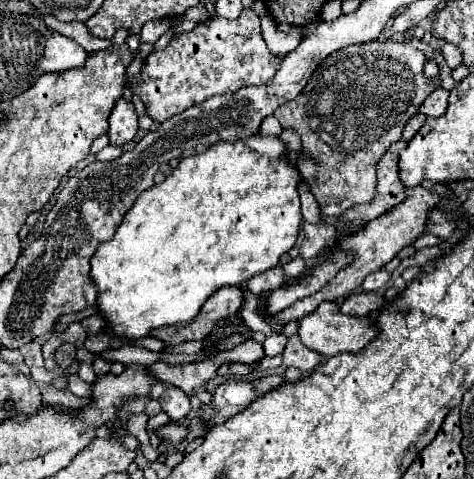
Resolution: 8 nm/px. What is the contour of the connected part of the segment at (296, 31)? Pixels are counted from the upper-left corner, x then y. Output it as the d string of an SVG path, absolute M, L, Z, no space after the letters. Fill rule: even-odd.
M267 12L261 16L261 32L263 32L263 38L265 38L269 50L271 50L275 56L279 56L279 58L283 58L283 56L289 54L291 50L295 50L297 44L301 42L301 28L293 28L293 30L287 32L287 34L285 34L285 32L279 32L279 30L275 28L275 24L269 20Z

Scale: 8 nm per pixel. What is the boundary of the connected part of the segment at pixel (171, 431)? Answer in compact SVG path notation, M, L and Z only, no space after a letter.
M167 424L167 426L161 426L161 428L159 428L159 434L161 434L165 440L171 440L173 444L179 444L179 442L185 438L187 428L177 426L177 424Z

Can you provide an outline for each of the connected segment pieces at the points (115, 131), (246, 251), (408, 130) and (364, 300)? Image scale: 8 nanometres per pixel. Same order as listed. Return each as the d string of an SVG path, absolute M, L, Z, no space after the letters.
M119 98L111 110L109 116L109 138L111 144L123 146L125 142L133 140L139 130L139 116L135 112L133 102L127 102L125 98Z
M251 136L239 142L217 142L215 146L211 146L207 152L203 154L193 154L187 156L179 162L179 166L163 180L163 184L157 184L145 192L139 194L139 198L135 200L135 204L129 208L129 212L125 214L123 222L119 224L119 228L115 230L113 238L107 242L101 242L101 246L97 248L97 252L91 258L91 278L93 278L93 286L97 286L97 298L99 298L99 312L105 320L105 330L111 330L119 340L125 340L127 344L137 342L139 338L151 336L151 330L167 326L167 324L179 324L179 322L189 322L191 318L195 318L201 310L201 306L211 298L211 294L215 294L219 288L223 286L243 286L249 278L253 278L255 274L261 274L273 266L277 266L281 262L281 256L285 252L289 252L299 236L301 230L301 206L299 206L299 192L297 192L297 182L301 180L301 174L297 172L297 168L287 164L285 158L285 144L275 138L275 136Z
M415 114L415 116L405 124L405 130L403 130L403 136L401 136L401 138L403 138L405 142L409 142L409 140L417 134L417 130L421 128L423 120L425 120L425 116L423 116L423 114Z
M355 292L353 296L347 296L341 304L341 312L353 314L353 316L367 316L369 312L377 312L385 304L383 298L379 298L375 292Z

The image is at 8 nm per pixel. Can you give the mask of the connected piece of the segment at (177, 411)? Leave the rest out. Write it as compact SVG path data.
M167 388L161 396L159 396L159 404L163 408L163 412L175 422L185 418L191 412L191 404L189 404L189 396L179 390L179 388Z

